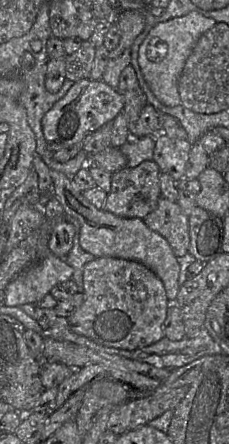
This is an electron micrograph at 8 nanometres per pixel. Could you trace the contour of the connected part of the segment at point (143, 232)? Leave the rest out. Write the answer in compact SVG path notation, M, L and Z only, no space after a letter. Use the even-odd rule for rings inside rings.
M50 169L53 195L64 209L66 219L79 225L81 248L95 258L113 257L142 263L162 281L169 301L175 301L180 290L180 265L168 241L151 230L140 218L123 218L96 208L73 185L72 179L62 172Z

